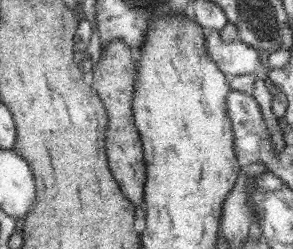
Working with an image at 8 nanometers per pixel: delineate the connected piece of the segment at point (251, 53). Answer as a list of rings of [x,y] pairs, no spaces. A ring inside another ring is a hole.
[[[203,28],[206,46],[210,56],[217,62],[219,68],[228,76],[254,75],[264,71],[260,59],[260,51],[251,48],[243,41],[223,42],[220,31]]]

